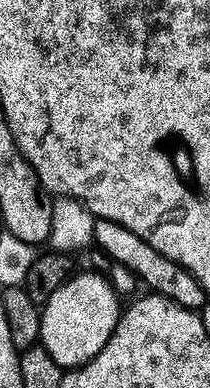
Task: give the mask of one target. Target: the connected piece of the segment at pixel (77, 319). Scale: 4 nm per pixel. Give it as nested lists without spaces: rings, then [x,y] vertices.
[[[84,268],[84,271],[73,273],[62,283],[59,288],[45,300],[40,313],[40,335],[39,345],[43,346],[44,351],[58,364],[61,368],[75,368],[85,366],[110,340],[114,328],[118,324],[122,313],[122,305],[116,299],[118,294],[117,287],[112,286],[109,279],[101,271],[91,268]]]

